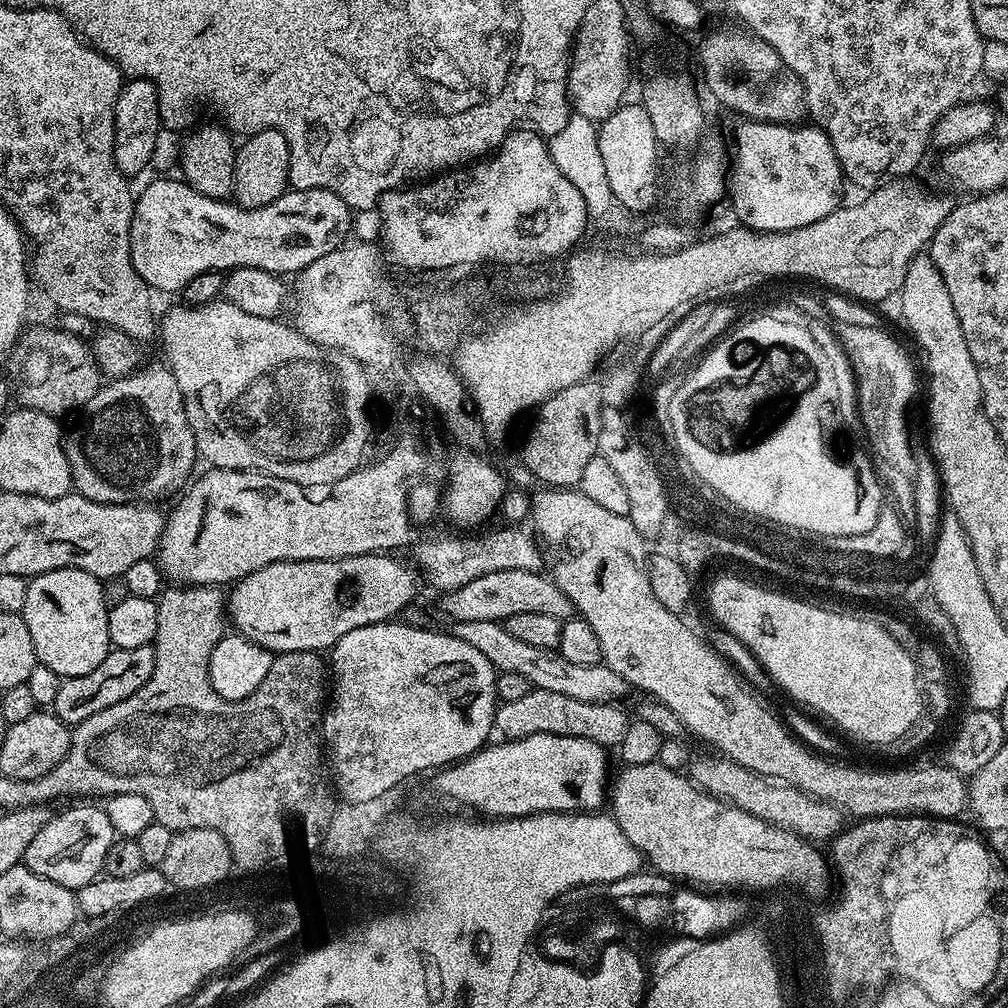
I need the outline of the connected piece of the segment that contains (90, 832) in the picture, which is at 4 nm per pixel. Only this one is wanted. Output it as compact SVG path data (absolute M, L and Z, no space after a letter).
M88 802L81 804L84 804L81 808L68 808L57 816L56 813L49 815L46 826L42 826L34 842L26 846L22 861L34 870L34 874L73 890L86 886L103 873L106 850L110 850L113 840L117 839L114 826L110 826L110 818L106 818L103 807L91 808Z

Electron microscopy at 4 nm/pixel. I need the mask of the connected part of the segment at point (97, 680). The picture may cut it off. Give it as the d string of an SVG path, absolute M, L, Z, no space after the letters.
M152 644L138 646L138 650L122 650L112 648L108 656L90 670L90 674L78 674L61 679L58 695L50 705L50 712L67 726L81 724L90 714L98 714L98 710L106 710L106 706L114 706L114 702L122 702L122 698L130 698L134 690L142 690L146 686L146 678L154 674L155 647Z

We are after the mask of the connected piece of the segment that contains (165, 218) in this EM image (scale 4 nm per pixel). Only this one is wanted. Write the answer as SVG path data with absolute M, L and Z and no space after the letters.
M183 179L177 180L156 180L153 184L148 184L144 188L144 193L135 197L136 212L132 215L132 229L130 230L130 246L132 247L132 261L138 270L138 274L148 284L149 289L160 292L176 292L183 293L184 288L190 282L190 278L198 278L198 274L206 274L207 272L227 273L234 268L257 268L258 270L266 270L267 272L275 272L277 274L295 274L302 271L306 266L310 266L310 262L314 262L314 258L322 258L322 254L330 254L335 248L341 247L349 239L350 233L353 231L353 213L350 211L348 203L338 194L334 194L330 190L322 190L321 188L311 188L310 190L302 190L297 188L284 192L274 202L270 202L270 206L262 206L261 208L242 208L235 202L225 200L215 200L207 197L206 194L199 193Z

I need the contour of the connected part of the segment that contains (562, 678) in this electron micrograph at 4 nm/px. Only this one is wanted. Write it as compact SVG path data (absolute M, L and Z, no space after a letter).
M501 621L453 623L451 635L457 636L462 642L470 642L474 650L482 650L486 658L495 666L497 673L509 672L520 674L526 678L532 688L550 690L554 694L566 694L566 698L578 698L578 702L594 702L595 704L611 704L623 701L623 696L630 692L630 686L614 670L610 670L602 662L594 666L574 666L574 662L566 662L559 651L551 648L529 646L514 638L510 630Z

